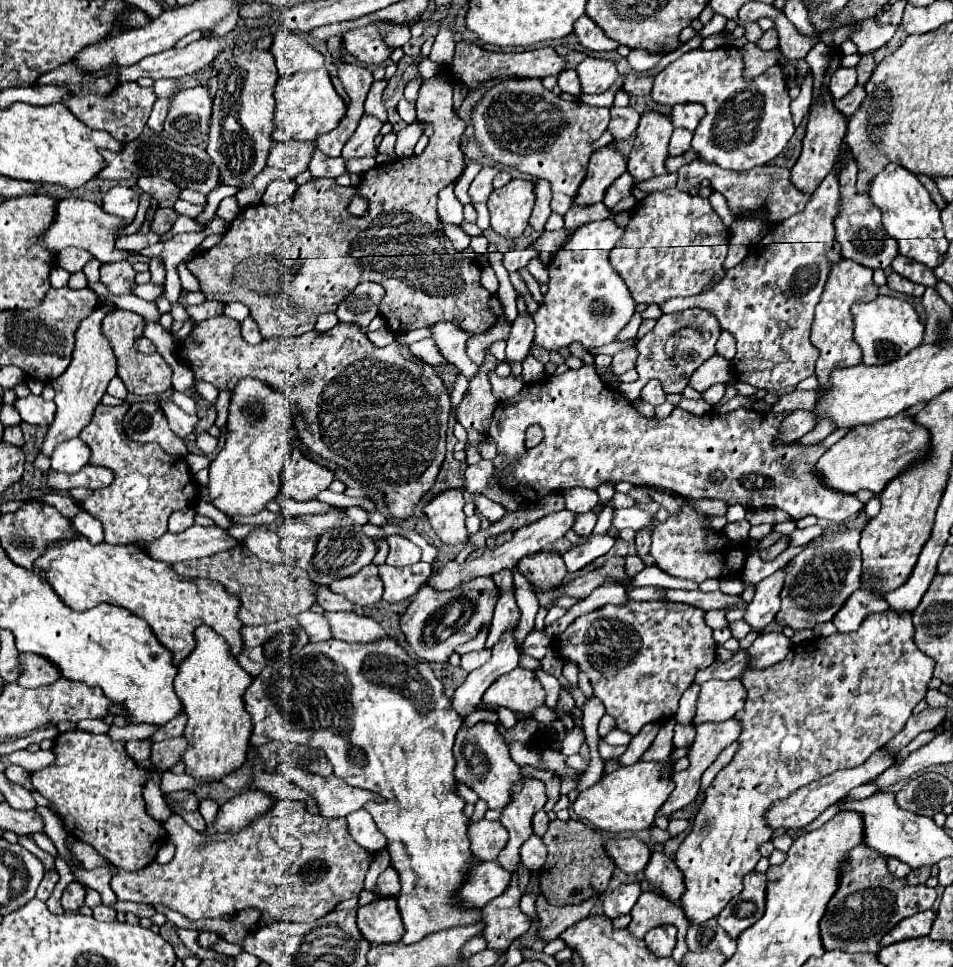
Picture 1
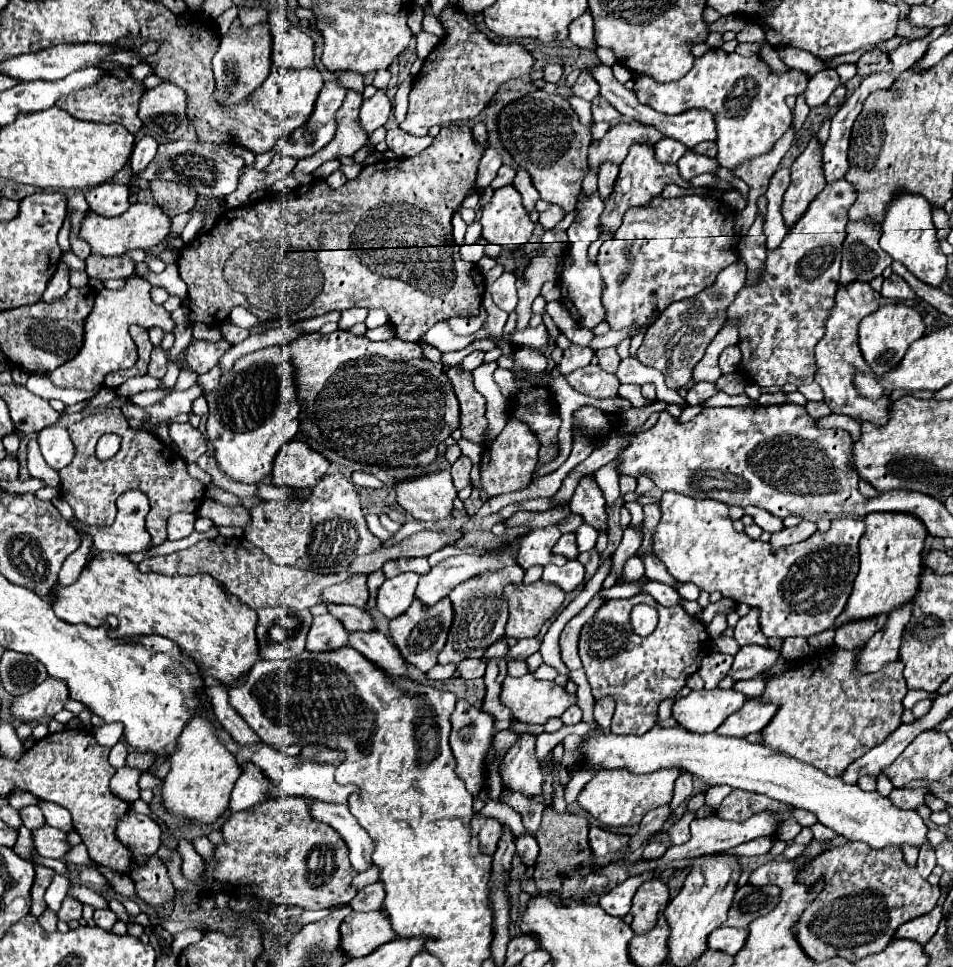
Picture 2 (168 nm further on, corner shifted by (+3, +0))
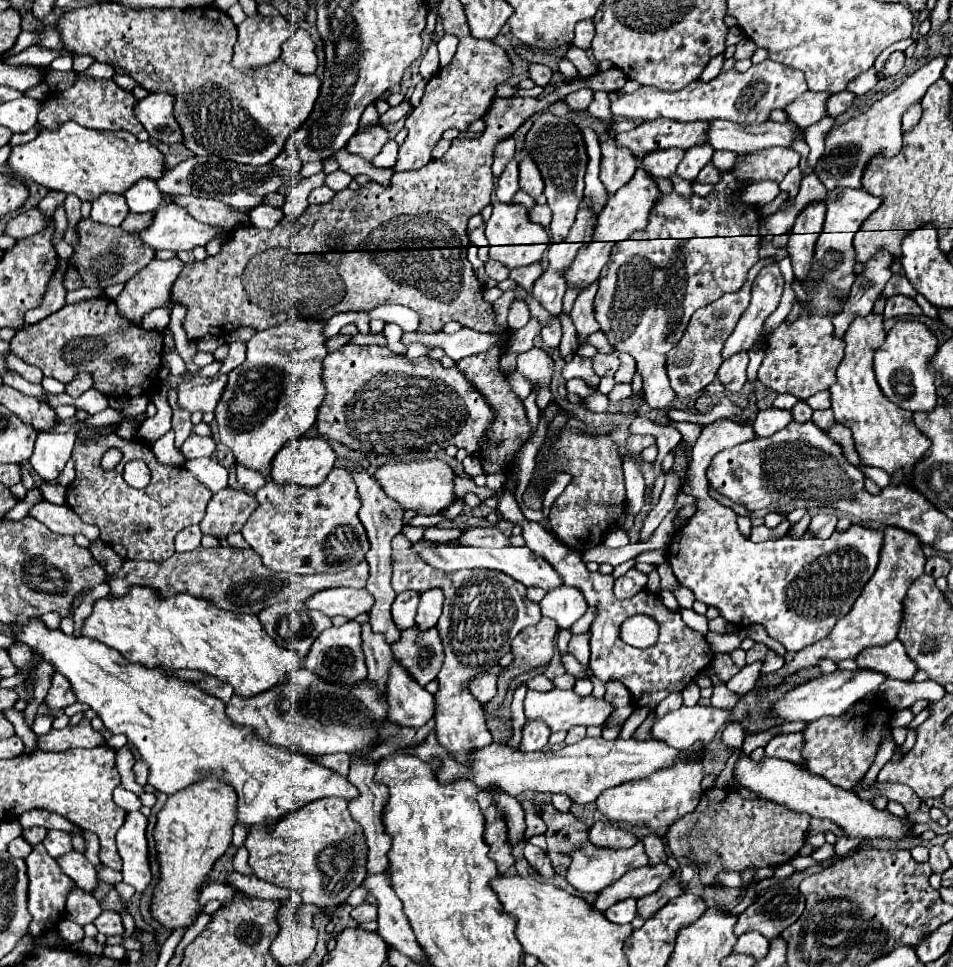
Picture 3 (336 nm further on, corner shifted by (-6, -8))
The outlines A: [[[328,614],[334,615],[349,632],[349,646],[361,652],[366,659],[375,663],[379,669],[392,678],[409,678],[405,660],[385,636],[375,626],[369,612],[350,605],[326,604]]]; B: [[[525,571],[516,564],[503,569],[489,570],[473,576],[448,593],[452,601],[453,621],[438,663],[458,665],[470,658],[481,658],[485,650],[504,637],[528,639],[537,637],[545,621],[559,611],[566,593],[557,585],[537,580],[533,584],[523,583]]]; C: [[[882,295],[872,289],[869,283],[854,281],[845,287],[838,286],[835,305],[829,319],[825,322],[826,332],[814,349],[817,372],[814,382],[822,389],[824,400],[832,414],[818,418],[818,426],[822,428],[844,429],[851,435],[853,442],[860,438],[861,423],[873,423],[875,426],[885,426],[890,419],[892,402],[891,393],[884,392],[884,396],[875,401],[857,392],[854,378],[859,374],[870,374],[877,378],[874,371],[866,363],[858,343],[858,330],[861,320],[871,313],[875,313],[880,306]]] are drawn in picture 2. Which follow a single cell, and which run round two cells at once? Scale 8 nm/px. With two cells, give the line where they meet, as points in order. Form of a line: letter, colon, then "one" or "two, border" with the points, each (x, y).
A: two, border (377, 630), (363, 631), (349, 632)
B: two, border (522, 583), (517, 585), (509, 583), (504, 588), (504, 595), (508, 604), (505, 636)
C: two, border (832, 413), (847, 414), (860, 423)

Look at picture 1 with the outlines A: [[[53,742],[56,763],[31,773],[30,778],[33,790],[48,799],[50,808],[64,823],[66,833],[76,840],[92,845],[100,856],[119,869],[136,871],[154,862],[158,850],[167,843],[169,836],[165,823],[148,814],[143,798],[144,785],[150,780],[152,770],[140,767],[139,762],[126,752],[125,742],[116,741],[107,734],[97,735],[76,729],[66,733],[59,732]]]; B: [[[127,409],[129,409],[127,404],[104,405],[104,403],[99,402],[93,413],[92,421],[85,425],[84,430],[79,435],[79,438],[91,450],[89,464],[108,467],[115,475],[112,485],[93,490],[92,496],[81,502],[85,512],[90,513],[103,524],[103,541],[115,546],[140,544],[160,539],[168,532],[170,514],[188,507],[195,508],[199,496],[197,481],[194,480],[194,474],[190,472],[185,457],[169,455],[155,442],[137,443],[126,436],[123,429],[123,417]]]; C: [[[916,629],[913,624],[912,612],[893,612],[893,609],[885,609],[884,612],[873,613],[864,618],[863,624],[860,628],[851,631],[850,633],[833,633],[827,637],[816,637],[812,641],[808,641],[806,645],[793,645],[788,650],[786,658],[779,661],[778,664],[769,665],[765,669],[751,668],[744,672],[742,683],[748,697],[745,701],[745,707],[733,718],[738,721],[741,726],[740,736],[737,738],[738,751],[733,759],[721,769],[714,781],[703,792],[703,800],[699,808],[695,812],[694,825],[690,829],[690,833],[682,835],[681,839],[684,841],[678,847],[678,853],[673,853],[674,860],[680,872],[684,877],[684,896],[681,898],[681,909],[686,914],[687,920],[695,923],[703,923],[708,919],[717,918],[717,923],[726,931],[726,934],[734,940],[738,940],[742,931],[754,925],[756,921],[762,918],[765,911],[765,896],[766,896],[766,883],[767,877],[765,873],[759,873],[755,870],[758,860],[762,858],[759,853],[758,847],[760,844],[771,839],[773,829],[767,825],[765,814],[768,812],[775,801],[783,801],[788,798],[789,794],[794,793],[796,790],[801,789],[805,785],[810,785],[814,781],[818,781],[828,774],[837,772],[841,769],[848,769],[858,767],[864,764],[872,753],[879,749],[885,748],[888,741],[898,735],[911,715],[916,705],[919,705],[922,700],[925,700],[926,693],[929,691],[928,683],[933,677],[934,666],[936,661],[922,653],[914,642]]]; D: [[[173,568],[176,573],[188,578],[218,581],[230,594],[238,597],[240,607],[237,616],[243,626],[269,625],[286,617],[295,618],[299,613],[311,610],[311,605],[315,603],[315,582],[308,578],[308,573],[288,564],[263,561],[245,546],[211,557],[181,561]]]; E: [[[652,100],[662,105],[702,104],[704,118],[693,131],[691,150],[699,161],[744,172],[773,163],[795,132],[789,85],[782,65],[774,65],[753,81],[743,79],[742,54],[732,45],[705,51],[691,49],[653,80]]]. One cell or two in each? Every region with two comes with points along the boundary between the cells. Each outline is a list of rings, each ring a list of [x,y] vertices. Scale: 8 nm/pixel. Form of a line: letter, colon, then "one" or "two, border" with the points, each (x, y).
A: one
B: one
C: two, border (754, 870), (752, 869), (743, 878), (741, 890), (719, 911), (717, 917)
D: one
E: one

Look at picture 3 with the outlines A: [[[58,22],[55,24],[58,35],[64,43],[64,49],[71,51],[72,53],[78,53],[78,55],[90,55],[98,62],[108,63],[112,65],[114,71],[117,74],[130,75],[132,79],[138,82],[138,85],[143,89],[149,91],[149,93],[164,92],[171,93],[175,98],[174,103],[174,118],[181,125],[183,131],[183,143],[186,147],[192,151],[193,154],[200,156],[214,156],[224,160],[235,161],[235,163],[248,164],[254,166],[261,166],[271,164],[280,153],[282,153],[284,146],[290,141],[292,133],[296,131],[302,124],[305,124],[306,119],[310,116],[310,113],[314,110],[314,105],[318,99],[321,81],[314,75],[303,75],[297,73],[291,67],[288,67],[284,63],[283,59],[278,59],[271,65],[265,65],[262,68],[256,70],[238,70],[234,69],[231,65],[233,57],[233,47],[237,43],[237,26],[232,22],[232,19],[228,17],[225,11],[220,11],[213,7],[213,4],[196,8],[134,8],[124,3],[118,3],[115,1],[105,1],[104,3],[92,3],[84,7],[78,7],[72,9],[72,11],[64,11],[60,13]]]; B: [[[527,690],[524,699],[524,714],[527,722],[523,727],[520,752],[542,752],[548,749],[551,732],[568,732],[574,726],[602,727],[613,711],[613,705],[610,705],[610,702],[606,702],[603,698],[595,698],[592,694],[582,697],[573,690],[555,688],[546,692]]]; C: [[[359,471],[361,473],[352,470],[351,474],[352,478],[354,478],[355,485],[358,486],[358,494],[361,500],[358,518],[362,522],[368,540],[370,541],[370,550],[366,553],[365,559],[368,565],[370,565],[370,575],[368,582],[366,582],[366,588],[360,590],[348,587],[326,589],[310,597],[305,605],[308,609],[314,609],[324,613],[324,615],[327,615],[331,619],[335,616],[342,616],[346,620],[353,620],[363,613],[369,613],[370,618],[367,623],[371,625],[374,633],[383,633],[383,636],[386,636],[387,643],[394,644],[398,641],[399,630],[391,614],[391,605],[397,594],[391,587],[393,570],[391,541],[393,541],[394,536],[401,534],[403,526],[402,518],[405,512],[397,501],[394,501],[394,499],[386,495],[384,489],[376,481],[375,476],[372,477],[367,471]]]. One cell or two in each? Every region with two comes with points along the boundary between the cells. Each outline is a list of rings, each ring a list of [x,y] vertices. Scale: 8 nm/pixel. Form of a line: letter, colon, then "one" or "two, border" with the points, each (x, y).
A: one
B: two, border (527, 721), (541, 720), (550, 732)
C: two, border (364, 588), (373, 596), (374, 600), (369, 612)

